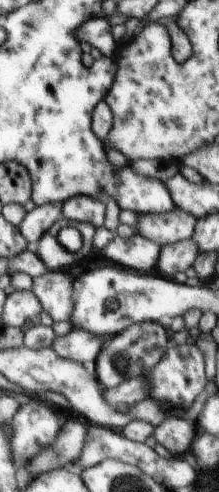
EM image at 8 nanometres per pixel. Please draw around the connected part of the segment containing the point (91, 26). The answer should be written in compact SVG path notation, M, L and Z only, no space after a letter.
M89 18L76 31L79 41L87 41L92 47L97 47L103 56L113 58L118 44L112 36L112 26L107 18Z

